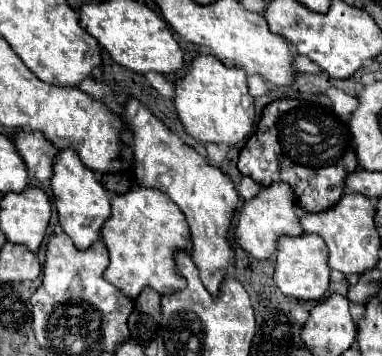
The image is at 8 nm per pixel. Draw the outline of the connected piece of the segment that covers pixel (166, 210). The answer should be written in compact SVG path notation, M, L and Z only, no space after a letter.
M138 187L116 195L112 199L112 217L102 227L102 241L110 253L110 265L104 277L126 297L136 299L144 287L152 287L160 295L184 289L186 281L176 269L176 253L188 253L192 239L178 205L168 201L162 191Z

